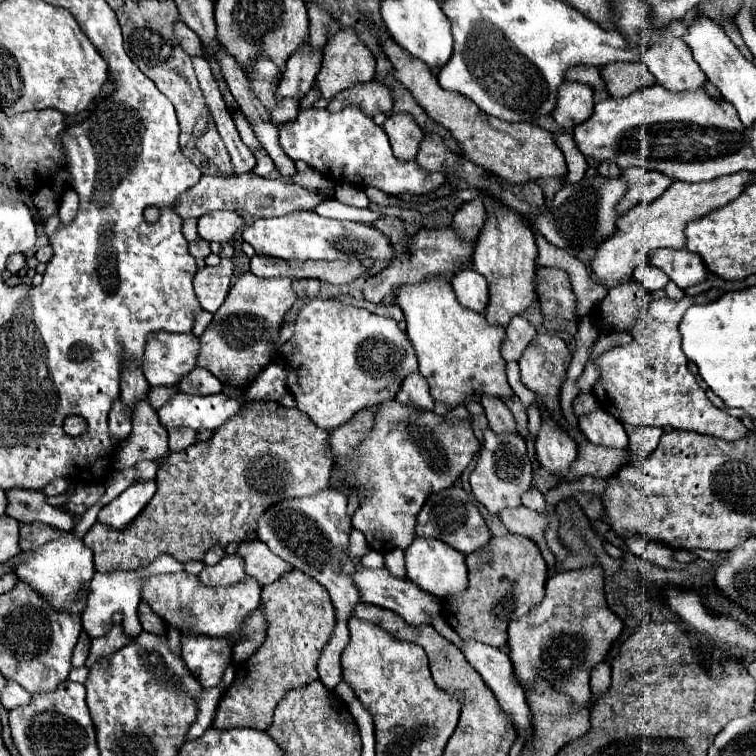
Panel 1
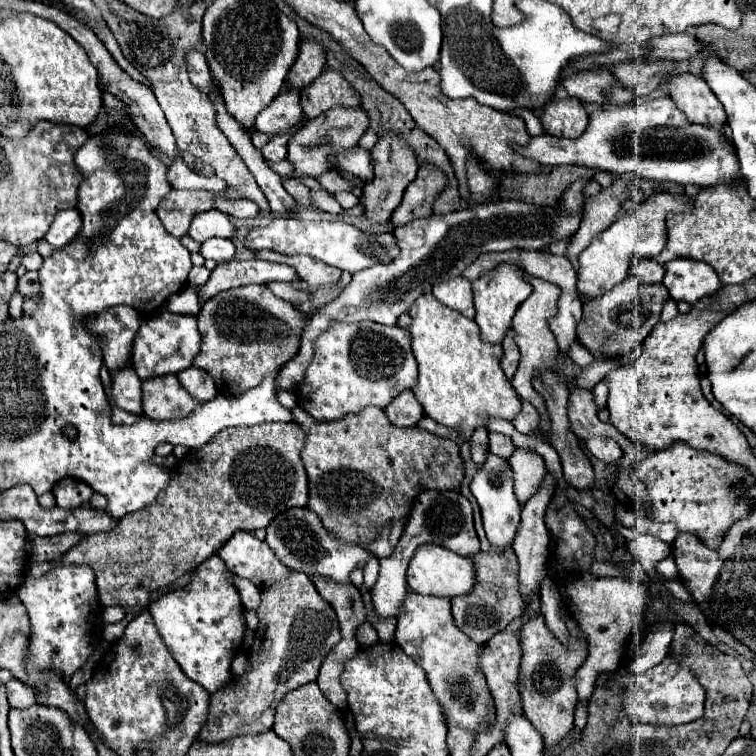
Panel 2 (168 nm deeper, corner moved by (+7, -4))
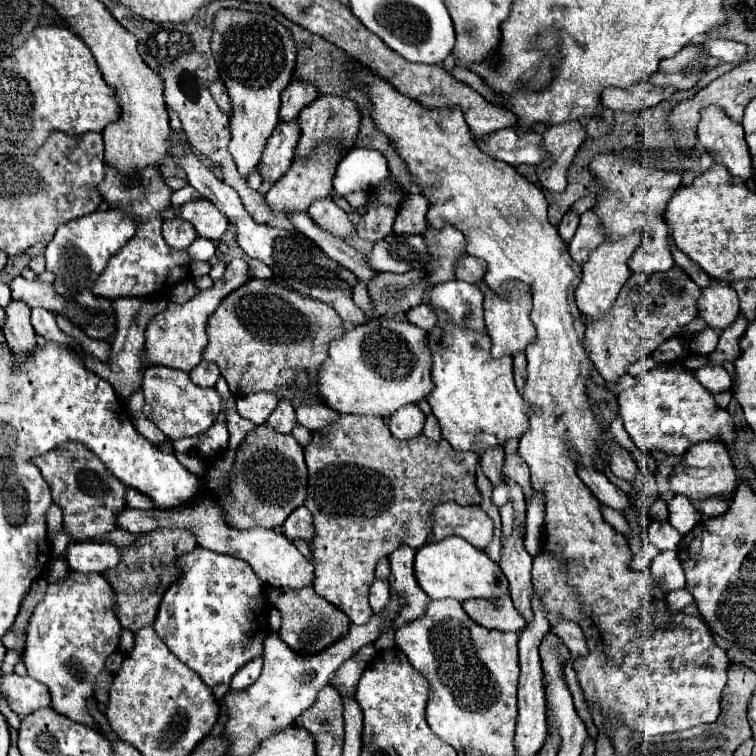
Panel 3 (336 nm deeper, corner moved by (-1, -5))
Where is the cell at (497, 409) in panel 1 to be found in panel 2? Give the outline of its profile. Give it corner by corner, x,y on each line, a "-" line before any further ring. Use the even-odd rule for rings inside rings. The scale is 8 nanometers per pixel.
488,433
488,437
490,437
490,453
494,453
494,455
498,455
498,457
506,457
506,459
510,459
510,455
512,455
512,451
514,451
514,443
512,443
512,439
510,437
506,437
506,435
500,435
500,433

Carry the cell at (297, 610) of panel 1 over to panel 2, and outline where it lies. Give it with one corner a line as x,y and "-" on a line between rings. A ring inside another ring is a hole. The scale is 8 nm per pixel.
290,573
286,579
264,589
262,605
258,605
256,615
260,623
248,651
250,667
240,679
230,679
224,689
210,695
208,719
200,729
202,741
220,743
238,735
270,731
278,701
292,689
316,681
320,663
340,641
338,619
332,605
320,597
304,573

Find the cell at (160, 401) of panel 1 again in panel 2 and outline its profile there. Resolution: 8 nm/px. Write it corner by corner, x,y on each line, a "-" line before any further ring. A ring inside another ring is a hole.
164,375
142,383
142,409
150,419
178,419
188,415
198,405
200,403
182,389
176,375

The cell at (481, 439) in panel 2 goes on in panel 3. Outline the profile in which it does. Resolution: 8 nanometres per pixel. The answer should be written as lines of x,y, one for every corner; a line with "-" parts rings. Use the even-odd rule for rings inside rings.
496,446
494,450
486,450
480,456
480,464
484,474
490,478
490,482
496,486
498,482
502,482
504,474
502,474
502,466
504,466
504,450
502,446

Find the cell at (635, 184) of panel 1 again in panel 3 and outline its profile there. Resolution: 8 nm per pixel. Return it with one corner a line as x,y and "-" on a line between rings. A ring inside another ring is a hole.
588,210
580,216
580,226
574,238
568,242
568,252
578,264
584,264
590,252
598,248
602,242
604,242
604,232
600,228
600,220
596,218
596,214
592,214
592,210

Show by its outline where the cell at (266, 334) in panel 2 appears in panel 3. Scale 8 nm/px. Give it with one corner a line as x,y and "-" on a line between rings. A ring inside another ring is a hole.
254,278
220,302
218,310
208,318
206,334
208,346
204,348
202,358
218,364
234,396
240,398
258,390
282,390
280,400
290,400
294,408
298,408
302,404
322,402
322,398
312,400
318,394
318,372
328,360
330,342
344,334
344,322
336,310
324,302
278,286
274,280
-
262,314
266,314
266,318
274,316
274,340
264,340
-
300,372
310,374
312,394
300,394
294,386
294,378
298,378

